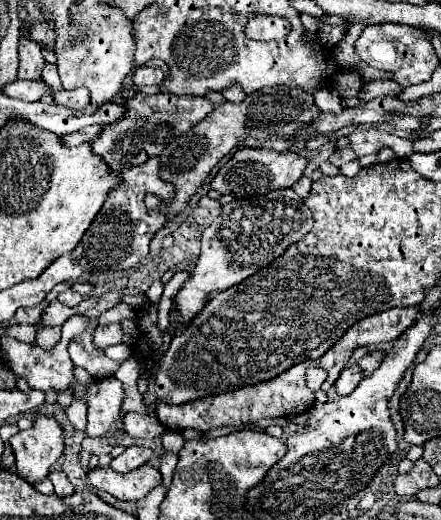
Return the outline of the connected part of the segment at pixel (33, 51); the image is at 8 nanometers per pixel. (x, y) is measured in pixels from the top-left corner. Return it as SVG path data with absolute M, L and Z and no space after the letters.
M20 39L20 67L18 67L18 79L28 79L28 81L40 81L40 73L44 67L44 57L42 49L34 45L30 39Z

